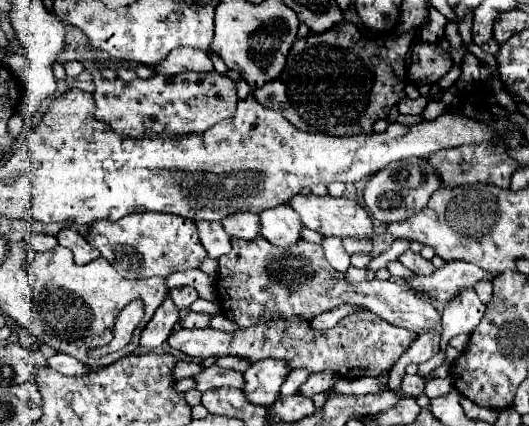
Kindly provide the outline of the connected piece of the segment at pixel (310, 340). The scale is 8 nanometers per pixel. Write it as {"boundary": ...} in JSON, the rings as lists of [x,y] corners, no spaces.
{"boundary":[[[364,310],[342,318],[332,330],[314,332],[310,322],[300,322],[300,318],[286,320],[268,320],[260,326],[248,330],[238,330],[234,334],[220,332],[214,328],[208,330],[188,330],[178,328],[166,340],[170,348],[184,352],[186,356],[210,358],[210,356],[242,356],[252,362],[264,358],[286,360],[290,368],[306,368],[310,374],[322,370],[334,370],[342,378],[360,378],[360,376],[378,376],[384,370],[390,370],[394,362],[406,352],[406,348],[416,340],[416,334],[410,330],[392,326],[380,316]]]}

